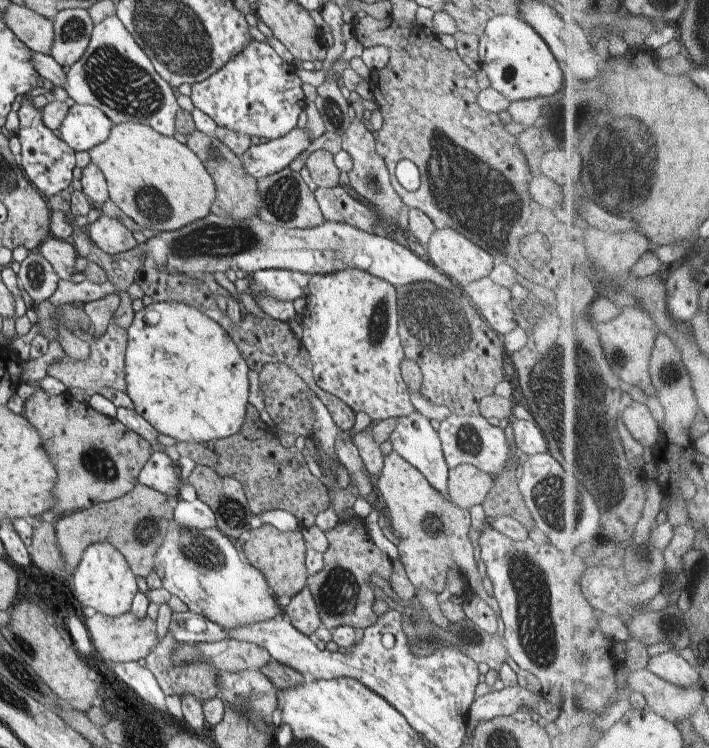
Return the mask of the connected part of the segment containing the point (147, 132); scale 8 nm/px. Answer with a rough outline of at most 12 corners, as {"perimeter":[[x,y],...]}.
{"perimeter":[[146,124],[87,151],[109,199],[142,228],[211,213],[196,153]]}

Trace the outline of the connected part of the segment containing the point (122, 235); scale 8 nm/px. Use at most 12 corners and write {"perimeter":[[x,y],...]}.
{"perimeter":[[104,214],[85,236],[110,256],[137,245],[132,231]]}

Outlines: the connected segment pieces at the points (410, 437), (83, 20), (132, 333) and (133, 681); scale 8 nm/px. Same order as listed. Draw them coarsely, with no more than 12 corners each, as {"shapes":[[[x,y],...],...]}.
{"shapes":[[[419,411],[396,417],[393,452],[446,495],[450,469]],[[65,9],[51,20],[49,56],[74,65],[89,46],[86,9]],[[153,302],[126,394],[187,443],[240,432],[248,372],[213,315]],[[136,661],[114,670],[155,711],[167,711],[154,674]]]}

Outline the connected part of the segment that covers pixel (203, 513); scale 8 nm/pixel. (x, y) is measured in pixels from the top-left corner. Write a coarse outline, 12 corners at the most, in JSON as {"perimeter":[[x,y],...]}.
{"perimeter":[[178,498],[173,519],[190,530],[217,526],[216,514],[200,499]]}

